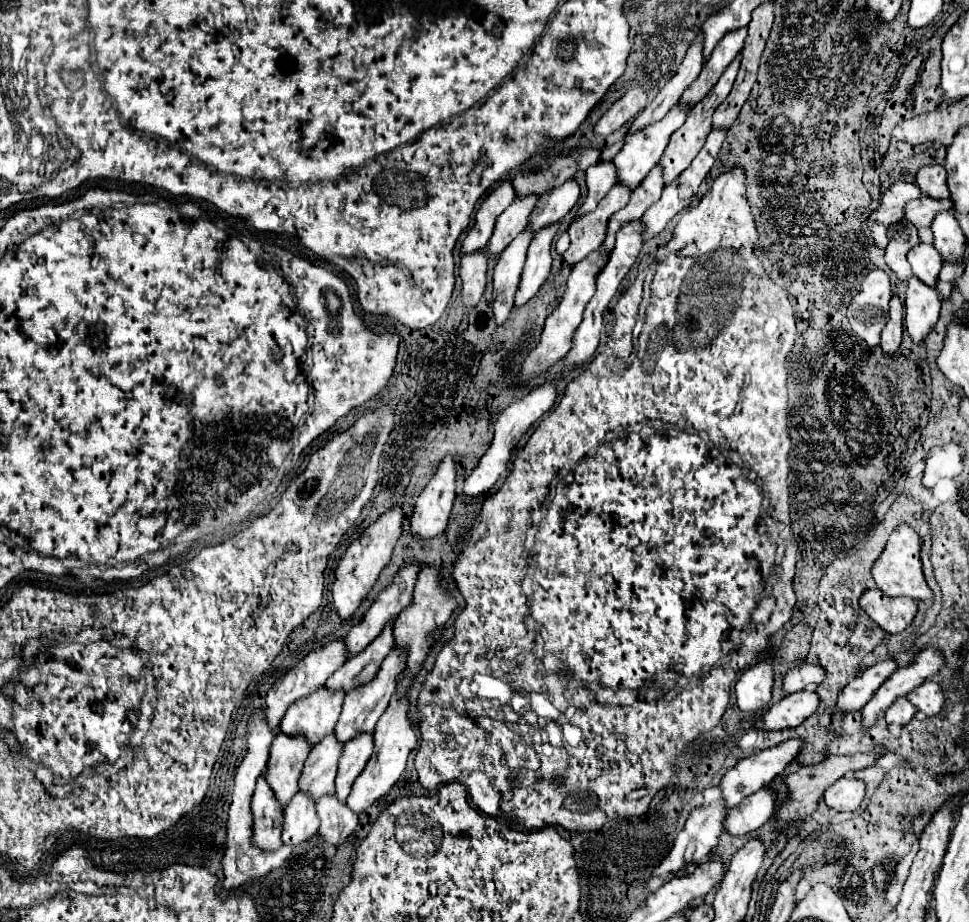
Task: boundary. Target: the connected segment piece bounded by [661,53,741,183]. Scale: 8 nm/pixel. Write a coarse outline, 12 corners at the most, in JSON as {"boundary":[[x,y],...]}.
{"boundary":[[739,57],[691,109],[661,157],[665,183],[691,165],[713,111],[729,95]]}

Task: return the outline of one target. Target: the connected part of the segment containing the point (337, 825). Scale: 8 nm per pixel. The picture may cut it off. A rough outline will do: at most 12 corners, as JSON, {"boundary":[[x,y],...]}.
{"boundary":[[335,795],[317,801],[319,833],[343,843],[357,827],[357,815]]}

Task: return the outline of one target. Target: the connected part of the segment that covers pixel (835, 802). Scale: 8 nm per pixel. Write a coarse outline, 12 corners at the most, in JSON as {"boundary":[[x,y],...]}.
{"boundary":[[841,777],[825,789],[823,801],[835,811],[855,811],[865,783]]}

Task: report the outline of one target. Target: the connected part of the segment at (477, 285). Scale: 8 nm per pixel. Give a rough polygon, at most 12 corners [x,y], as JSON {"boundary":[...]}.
{"boundary":[[487,253],[461,257],[463,303],[475,307],[485,291]]}

